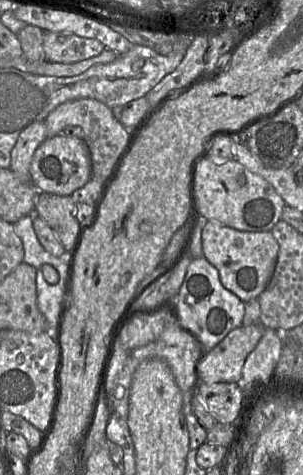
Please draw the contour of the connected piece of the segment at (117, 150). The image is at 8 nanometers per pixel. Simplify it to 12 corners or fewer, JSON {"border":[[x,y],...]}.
{"border":[[91,98],[60,104],[47,138],[79,126],[102,189],[130,150],[132,134]]}

